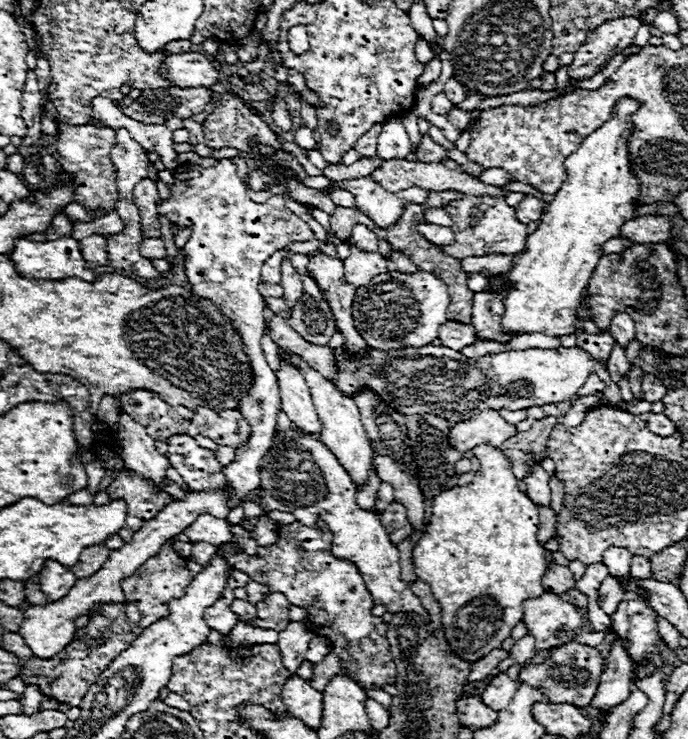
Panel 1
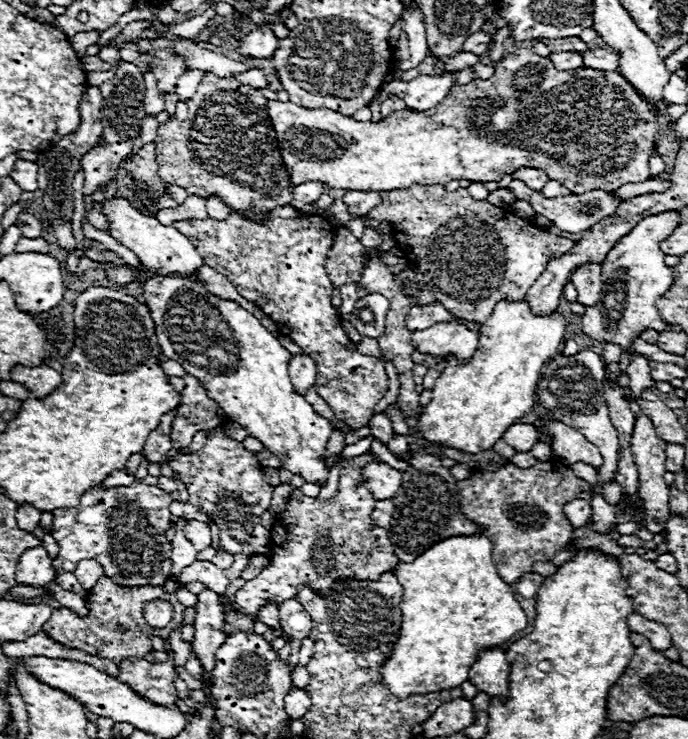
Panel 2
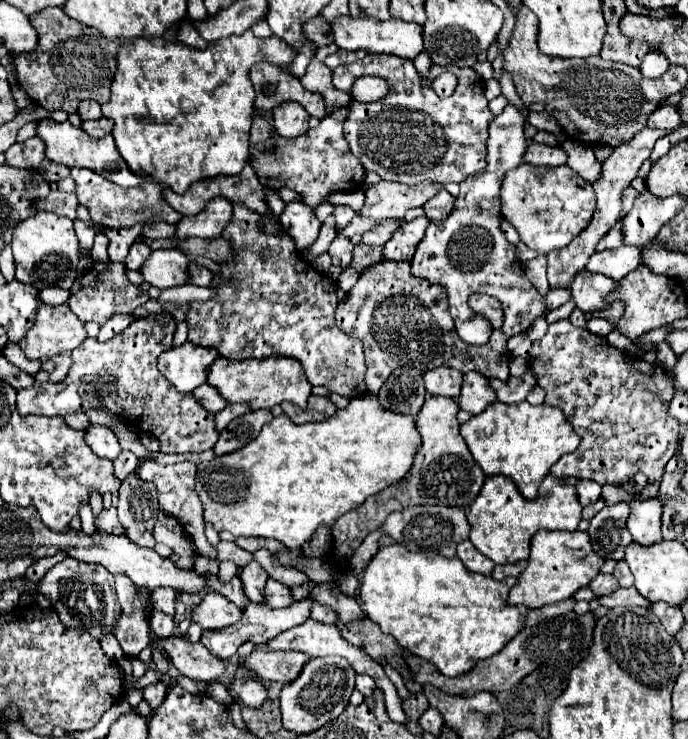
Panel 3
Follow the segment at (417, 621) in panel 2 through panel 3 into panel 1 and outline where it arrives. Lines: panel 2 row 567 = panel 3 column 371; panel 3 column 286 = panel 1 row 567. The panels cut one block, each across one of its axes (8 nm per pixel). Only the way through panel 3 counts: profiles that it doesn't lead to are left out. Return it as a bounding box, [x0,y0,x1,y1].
[412,444,554,664]

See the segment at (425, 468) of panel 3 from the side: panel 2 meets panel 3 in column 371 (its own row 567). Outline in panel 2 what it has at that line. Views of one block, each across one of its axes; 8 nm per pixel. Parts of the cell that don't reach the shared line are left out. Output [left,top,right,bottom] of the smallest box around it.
[460,462,592,584]

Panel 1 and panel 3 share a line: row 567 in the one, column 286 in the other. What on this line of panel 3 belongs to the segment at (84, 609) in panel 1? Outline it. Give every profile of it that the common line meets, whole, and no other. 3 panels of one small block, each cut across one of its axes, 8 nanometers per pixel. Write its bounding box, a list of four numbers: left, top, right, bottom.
[272,102,310,140]

